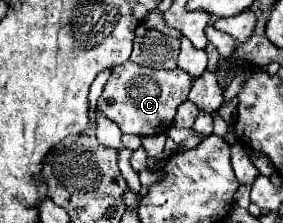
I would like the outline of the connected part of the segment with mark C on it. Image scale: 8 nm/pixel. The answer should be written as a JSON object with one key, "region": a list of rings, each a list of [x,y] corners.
{"region":[[[133,61],[117,65],[105,83],[105,89],[97,101],[101,113],[115,121],[123,133],[135,135],[159,135],[167,133],[173,125],[177,107],[187,99],[189,89],[193,85],[193,77],[189,81],[189,73],[183,69],[147,69]]]}

